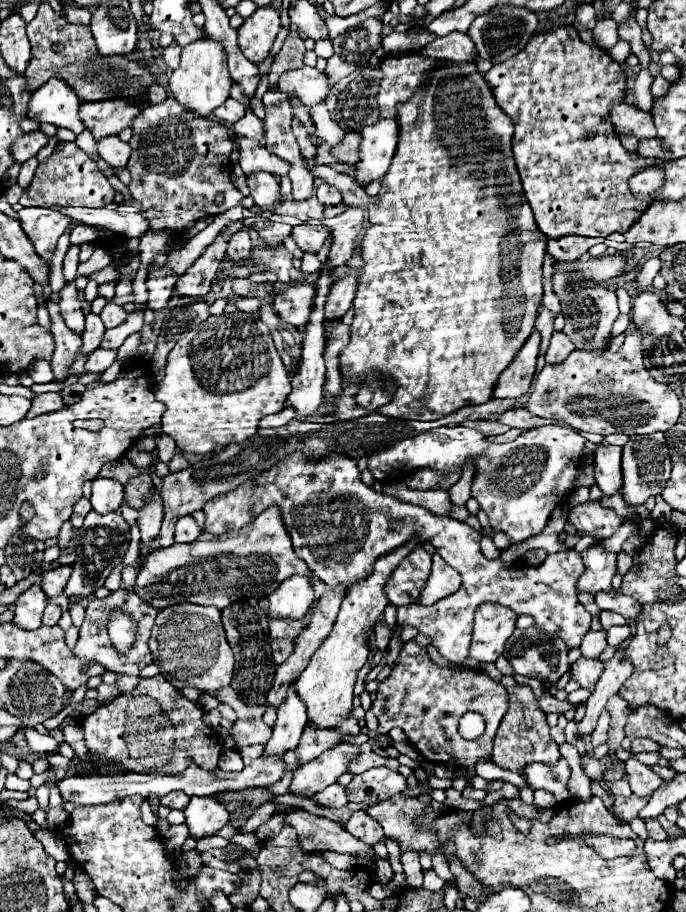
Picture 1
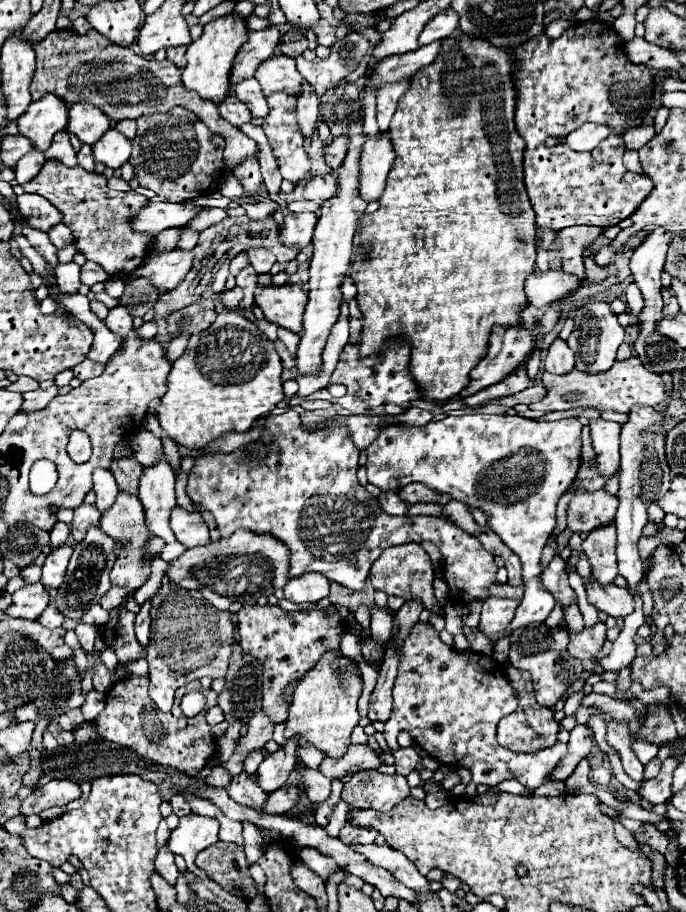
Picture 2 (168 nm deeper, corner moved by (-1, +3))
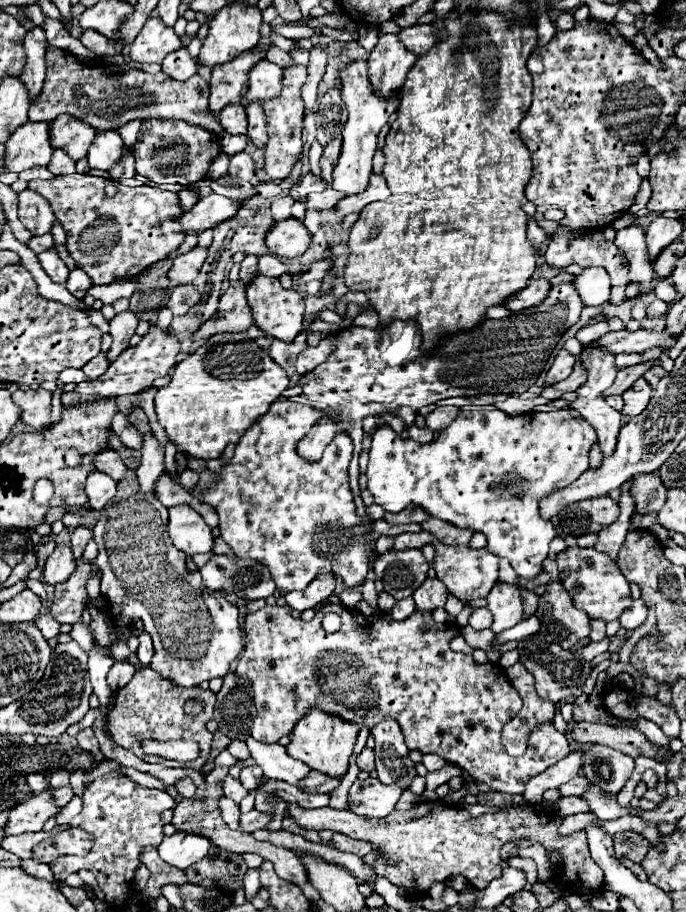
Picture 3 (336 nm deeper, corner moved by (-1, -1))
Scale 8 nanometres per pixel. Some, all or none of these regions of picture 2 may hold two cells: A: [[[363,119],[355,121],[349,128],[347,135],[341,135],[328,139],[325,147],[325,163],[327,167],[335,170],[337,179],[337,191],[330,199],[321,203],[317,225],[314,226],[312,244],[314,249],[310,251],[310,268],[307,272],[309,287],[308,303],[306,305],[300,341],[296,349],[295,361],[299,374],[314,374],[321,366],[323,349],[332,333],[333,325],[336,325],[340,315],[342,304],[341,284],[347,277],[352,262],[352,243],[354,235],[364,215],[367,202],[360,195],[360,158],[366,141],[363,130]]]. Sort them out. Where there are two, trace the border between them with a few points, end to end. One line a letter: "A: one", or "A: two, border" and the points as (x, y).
A: two, border (347, 135), (347, 148), (337, 171)

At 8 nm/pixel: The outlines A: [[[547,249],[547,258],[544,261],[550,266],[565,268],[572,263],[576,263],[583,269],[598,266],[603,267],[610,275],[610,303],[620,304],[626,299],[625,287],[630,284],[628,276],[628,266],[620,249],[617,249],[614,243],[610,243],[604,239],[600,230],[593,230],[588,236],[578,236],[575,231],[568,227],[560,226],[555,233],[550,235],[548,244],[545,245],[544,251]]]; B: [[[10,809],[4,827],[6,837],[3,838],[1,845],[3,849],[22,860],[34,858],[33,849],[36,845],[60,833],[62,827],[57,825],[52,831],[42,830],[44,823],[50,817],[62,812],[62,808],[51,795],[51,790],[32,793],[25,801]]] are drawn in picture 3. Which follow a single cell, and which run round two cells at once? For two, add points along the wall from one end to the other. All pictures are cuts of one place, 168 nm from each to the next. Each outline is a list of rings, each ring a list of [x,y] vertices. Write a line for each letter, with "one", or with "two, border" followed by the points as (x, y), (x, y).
A: one
B: two, border (41, 830), (8, 834), (6, 836)

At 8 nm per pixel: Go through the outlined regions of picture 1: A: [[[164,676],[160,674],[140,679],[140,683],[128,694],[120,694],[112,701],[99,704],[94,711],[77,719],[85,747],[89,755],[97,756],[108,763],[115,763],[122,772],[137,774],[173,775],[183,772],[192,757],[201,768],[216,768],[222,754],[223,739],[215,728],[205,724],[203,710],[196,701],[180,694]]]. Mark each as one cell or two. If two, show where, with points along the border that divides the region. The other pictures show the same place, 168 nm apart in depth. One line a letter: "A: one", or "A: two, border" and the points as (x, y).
A: one

